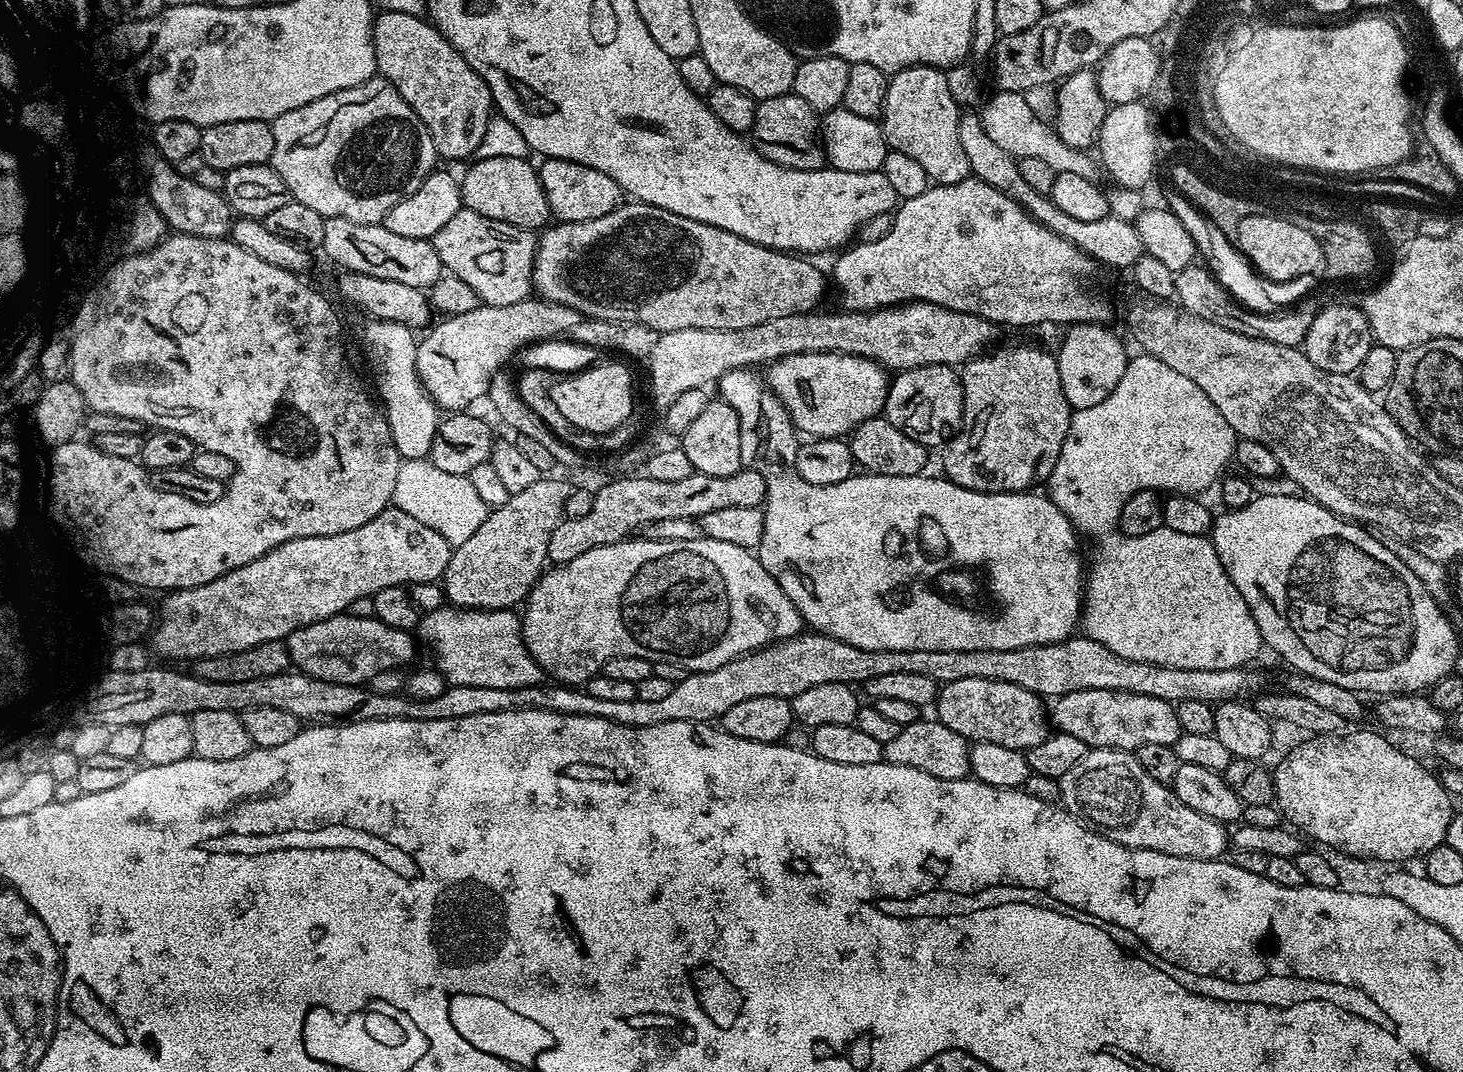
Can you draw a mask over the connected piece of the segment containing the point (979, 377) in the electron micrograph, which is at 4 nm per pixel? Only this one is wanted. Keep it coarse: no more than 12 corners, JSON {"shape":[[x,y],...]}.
{"shape":[[993,347],[962,368],[943,475],[1027,492],[1073,409],[1055,355]]}

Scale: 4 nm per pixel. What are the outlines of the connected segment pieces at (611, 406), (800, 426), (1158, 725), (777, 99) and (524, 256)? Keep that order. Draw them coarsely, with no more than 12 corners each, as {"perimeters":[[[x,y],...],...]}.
{"perimeters":[[[597,362],[552,398],[591,432],[633,419],[632,372]],[[841,352],[792,354],[766,384],[797,433],[847,437],[890,376]],[[1146,694],[1055,697],[1055,731],[1089,749],[1175,745],[1176,705]],[[795,94],[759,101],[750,133],[770,162],[825,167],[818,114]],[[462,206],[431,241],[482,304],[533,295],[538,240]]]}

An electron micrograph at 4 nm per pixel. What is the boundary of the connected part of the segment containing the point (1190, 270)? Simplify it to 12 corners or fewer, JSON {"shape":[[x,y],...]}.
{"shape":[[1207,267],[1175,273],[1174,296],[1189,316],[1300,348],[1311,307],[1253,312]]}

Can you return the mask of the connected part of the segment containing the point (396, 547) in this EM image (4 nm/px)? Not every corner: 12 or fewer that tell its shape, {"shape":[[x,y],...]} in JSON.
{"shape":[[395,506],[169,591],[155,651],[229,656],[437,583],[453,545]]}

